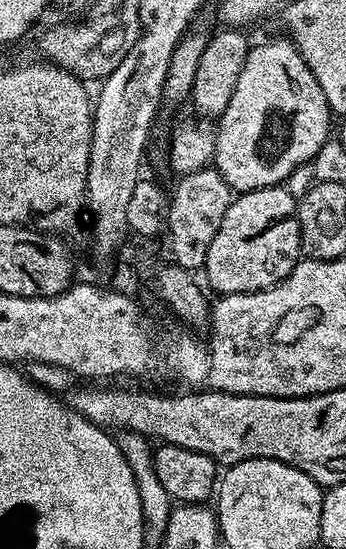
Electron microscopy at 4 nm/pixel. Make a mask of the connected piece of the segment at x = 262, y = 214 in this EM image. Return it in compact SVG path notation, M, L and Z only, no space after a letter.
M271 185L233 199L214 243L210 243L210 251L206 251L202 273L208 276L206 285L213 294L257 293L286 279L301 260L297 198L292 198L284 187Z

